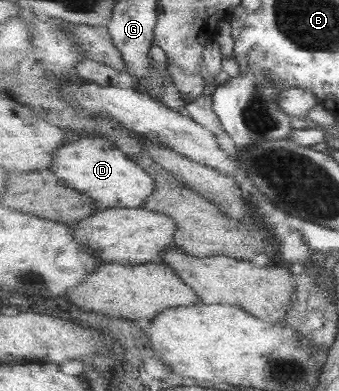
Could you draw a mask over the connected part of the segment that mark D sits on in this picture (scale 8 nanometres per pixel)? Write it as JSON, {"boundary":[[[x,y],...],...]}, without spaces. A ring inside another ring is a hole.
{"boundary":[[[97,135],[76,137],[58,148],[51,167],[64,184],[90,196],[98,210],[139,208],[153,194],[156,181],[131,157],[127,157],[111,140]]]}

